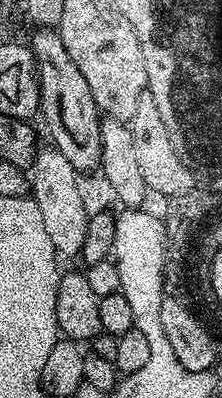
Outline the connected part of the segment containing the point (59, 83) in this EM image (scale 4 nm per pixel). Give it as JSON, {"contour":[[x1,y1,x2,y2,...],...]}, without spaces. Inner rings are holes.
{"contour":[[36,28,31,32,33,34,30,45,32,55,36,58,36,75,40,77,39,113,42,118,44,114,44,122,48,125,48,134,52,137,51,145,58,152,62,152,62,156,66,156,66,160,70,160,70,164,74,164,77,172,84,172,84,170,99,171,102,160,100,136,102,115,94,104,94,96,90,96,90,88,86,84,86,79,82,77,82,72,78,72,78,64,74,64,74,60,70,60,70,52,66,52,66,44,62,44,60,35,55,29]]}

